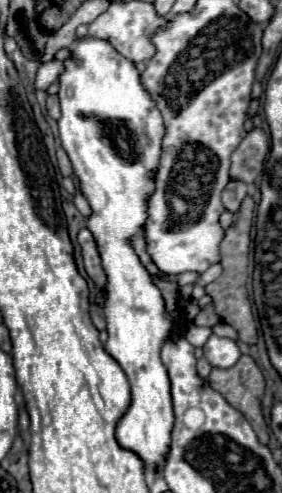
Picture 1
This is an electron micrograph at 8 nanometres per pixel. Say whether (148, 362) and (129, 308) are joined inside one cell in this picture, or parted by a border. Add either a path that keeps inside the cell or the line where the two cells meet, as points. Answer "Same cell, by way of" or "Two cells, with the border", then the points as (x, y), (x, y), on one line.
Same cell, by way of (129, 339)

